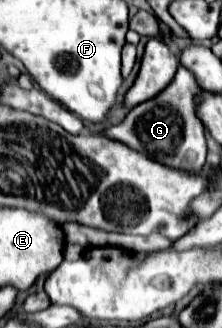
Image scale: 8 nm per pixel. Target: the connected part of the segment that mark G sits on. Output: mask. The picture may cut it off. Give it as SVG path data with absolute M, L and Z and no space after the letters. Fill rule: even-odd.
M178 67L172 83L162 93L134 107L118 125L108 127L104 135L126 143L128 147L136 149L142 155L148 155L158 163L166 163L168 167L182 169L188 173L200 173L206 163L204 125L194 113L196 99L200 93L202 89L198 87L194 75L190 75L186 67Z

